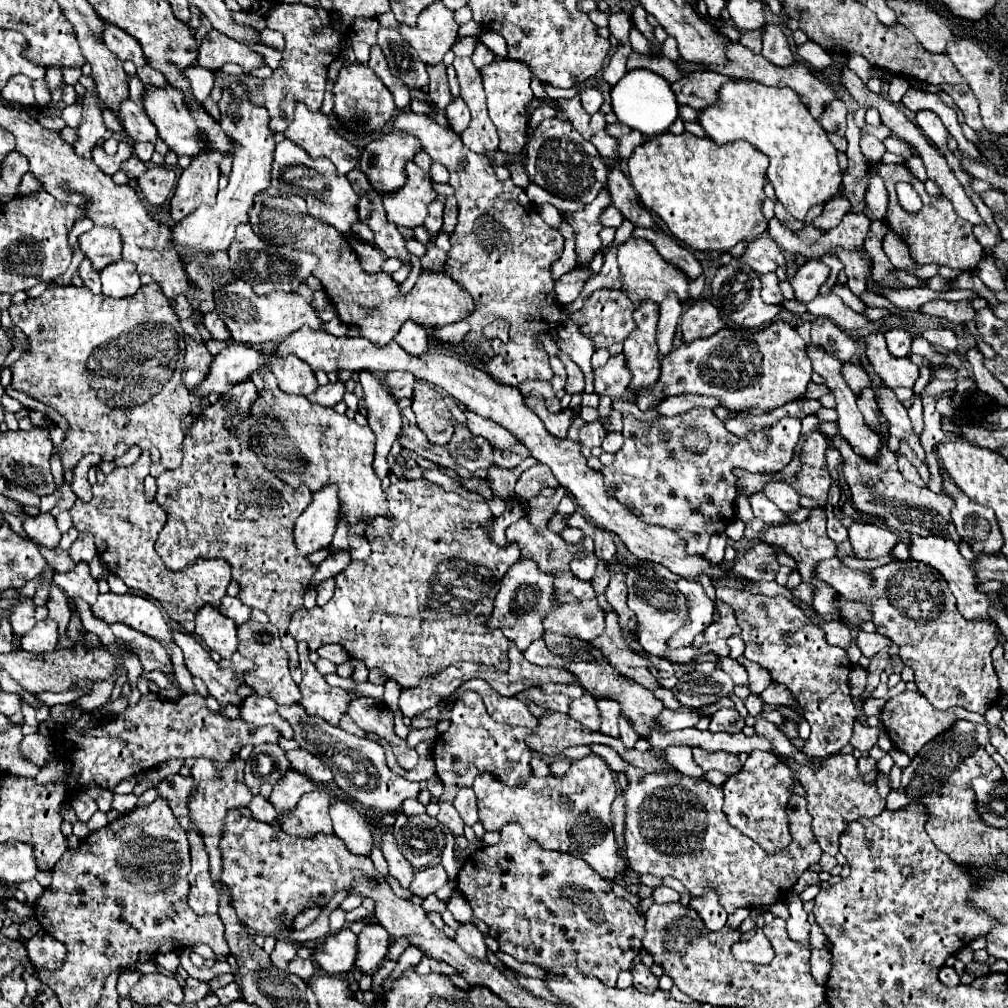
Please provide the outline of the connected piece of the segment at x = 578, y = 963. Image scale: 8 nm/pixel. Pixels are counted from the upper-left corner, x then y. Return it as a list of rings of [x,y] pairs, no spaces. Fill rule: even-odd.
[[[506,823],[500,831],[500,843],[480,847],[466,859],[458,873],[458,889],[470,903],[474,917],[488,925],[488,935],[500,943],[504,953],[518,961],[540,963],[554,971],[566,965],[580,967],[584,973],[600,975],[598,979],[604,985],[616,987],[618,973],[630,969],[642,949],[644,919],[636,909],[626,899],[616,897],[612,885],[596,875],[582,859],[542,849],[518,823]]]

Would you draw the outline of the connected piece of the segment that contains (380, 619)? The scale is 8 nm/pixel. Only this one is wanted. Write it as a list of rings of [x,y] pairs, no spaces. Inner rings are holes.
[[[400,479],[386,489],[390,517],[374,517],[366,527],[366,537],[374,549],[364,561],[350,561],[334,581],[334,597],[324,607],[296,611],[288,633],[296,641],[306,641],[310,651],[326,643],[338,643],[350,659],[362,661],[368,669],[382,669],[400,687],[414,687],[422,677],[456,663],[470,661],[508,669],[508,639],[500,631],[488,631],[484,619],[492,613],[492,599],[500,589],[500,579],[520,559],[520,549],[512,545],[496,547],[482,525],[492,525],[488,503],[470,503],[456,493],[444,491],[426,479]]]

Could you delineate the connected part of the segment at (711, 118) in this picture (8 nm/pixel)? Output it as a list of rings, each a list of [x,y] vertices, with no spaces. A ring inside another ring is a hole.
[[[726,81],[720,87],[720,99],[714,105],[702,109],[698,113],[696,123],[702,125],[706,135],[716,145],[724,145],[724,143],[742,139],[742,141],[752,143],[764,155],[768,155],[770,157],[768,179],[776,191],[776,197],[784,205],[784,209],[800,221],[804,221],[804,217],[812,205],[826,203],[828,199],[832,199],[838,193],[838,185],[842,183],[842,171],[840,171],[838,161],[836,161],[838,151],[828,141],[820,123],[800,103],[800,97],[788,89],[778,89],[778,87],[772,89],[772,87],[752,83],[752,81]]]

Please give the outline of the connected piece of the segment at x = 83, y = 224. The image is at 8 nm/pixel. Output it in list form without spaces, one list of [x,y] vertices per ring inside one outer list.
[[[78,219],[78,221],[76,221],[74,227],[68,235],[68,241],[72,249],[75,249],[79,245],[77,243],[78,237],[88,232],[93,228],[93,226],[94,223],[90,219]]]

